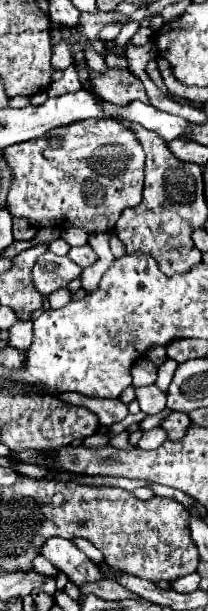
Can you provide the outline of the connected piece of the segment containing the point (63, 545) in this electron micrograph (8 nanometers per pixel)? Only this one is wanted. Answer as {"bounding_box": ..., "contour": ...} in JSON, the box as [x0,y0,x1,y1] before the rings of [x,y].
{"bounding_box":[42,537,104,587],"contour":[[[52,537],[42,547],[42,555],[58,569],[62,571],[76,587],[82,587],[84,583],[94,583],[104,579],[96,563],[86,557],[72,541]]]}

